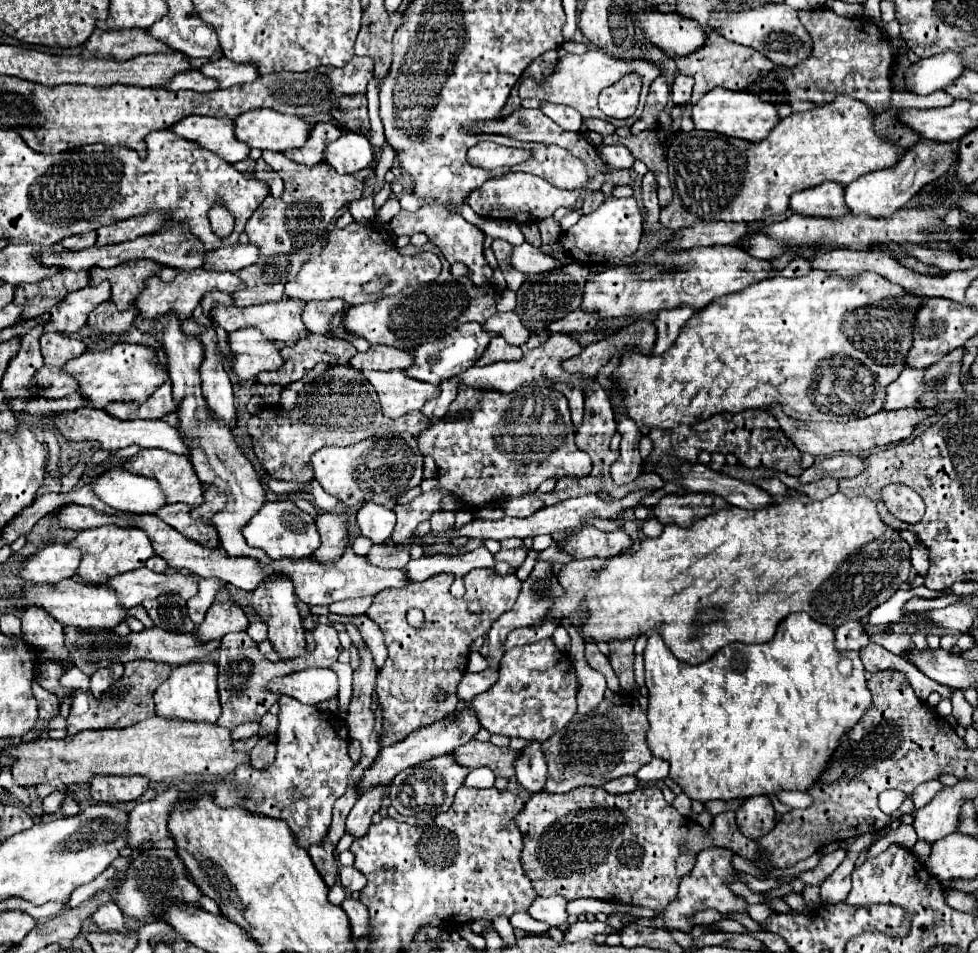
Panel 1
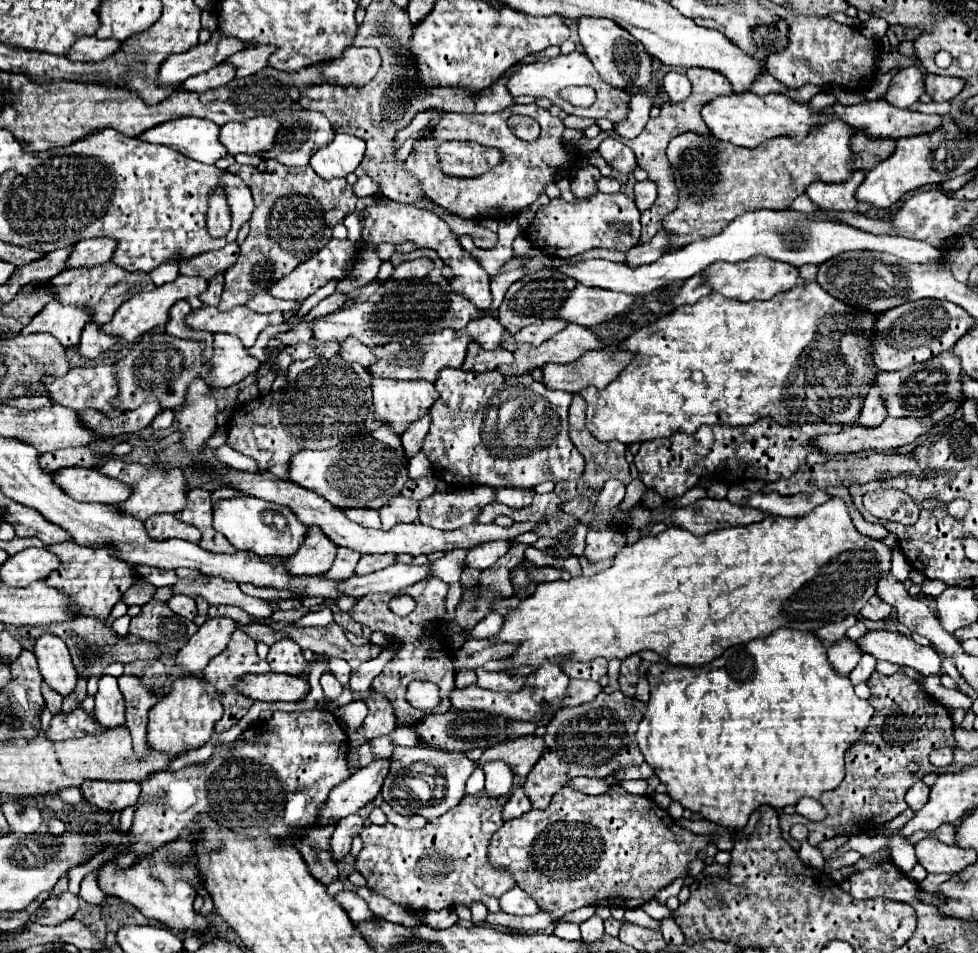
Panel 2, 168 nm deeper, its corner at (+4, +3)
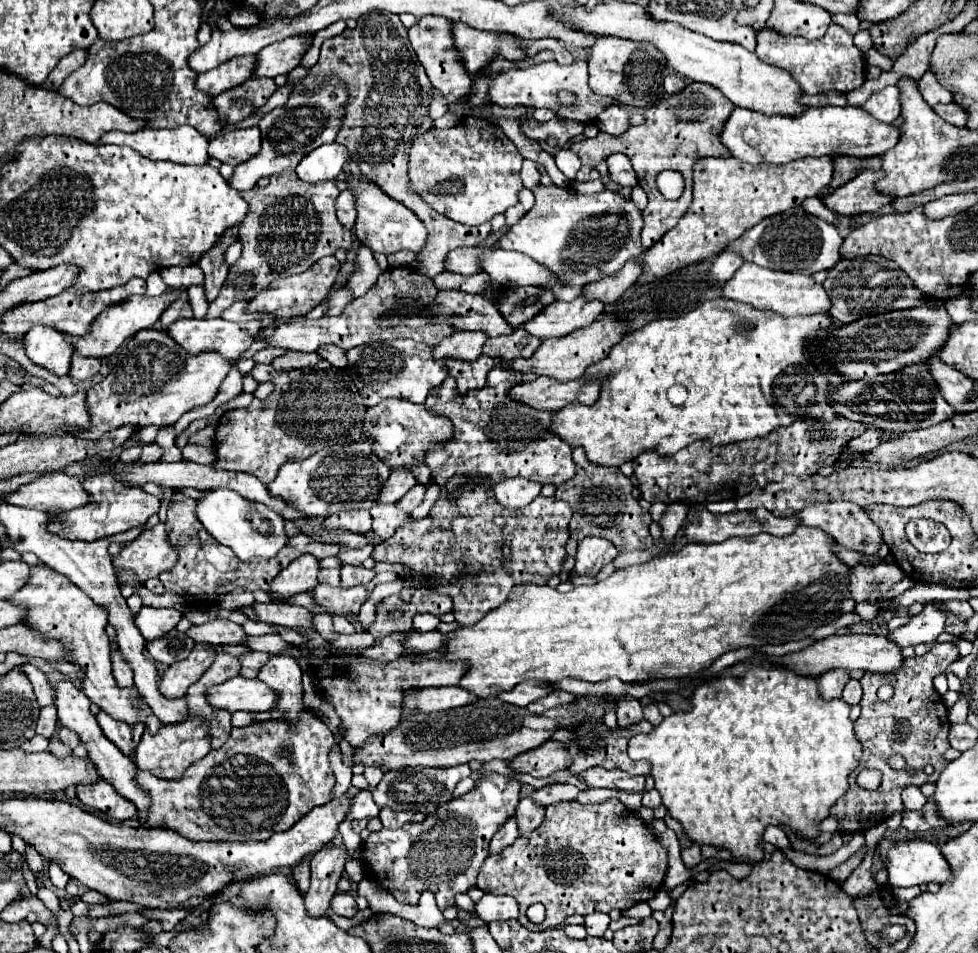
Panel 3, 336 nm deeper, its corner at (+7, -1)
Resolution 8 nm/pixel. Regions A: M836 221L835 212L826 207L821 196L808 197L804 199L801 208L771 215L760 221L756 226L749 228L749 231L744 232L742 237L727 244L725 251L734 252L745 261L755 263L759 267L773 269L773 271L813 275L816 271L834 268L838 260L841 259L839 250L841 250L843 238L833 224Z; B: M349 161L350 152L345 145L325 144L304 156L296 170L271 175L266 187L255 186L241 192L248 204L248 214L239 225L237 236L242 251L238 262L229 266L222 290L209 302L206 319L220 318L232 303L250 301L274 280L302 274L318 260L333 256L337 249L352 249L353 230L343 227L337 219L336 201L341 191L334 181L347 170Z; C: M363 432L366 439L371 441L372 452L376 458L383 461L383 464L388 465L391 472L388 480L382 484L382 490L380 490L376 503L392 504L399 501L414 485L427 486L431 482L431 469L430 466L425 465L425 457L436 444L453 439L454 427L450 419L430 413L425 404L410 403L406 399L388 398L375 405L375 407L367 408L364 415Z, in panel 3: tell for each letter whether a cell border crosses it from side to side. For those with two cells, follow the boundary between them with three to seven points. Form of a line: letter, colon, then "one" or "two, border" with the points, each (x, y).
A: two, border (802, 207), (805, 212), (814, 214), (832, 224)
B: two, border (295, 170), (307, 182), (313, 183), (326, 179), (333, 180)
C: two, border (391, 472), (396, 467), (409, 468), (417, 483)

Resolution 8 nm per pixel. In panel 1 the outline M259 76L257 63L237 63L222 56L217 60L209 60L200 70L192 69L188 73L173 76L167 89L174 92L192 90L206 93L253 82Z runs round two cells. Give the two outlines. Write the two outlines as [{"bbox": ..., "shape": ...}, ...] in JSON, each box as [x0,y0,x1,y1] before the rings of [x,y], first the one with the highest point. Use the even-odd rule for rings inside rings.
[{"bbox":[200,56,260,89],"shape":[[[225,56],[217,58],[217,60],[209,60],[200,71],[205,77],[219,81],[220,89],[253,82],[260,76],[257,63],[237,63]]]},{"bbox":[167,69,220,93],"shape":[[[192,69],[188,73],[173,76],[167,89],[174,92],[192,90],[194,92],[206,93],[220,89],[220,85],[219,81],[214,78],[205,77],[200,70]]]}]

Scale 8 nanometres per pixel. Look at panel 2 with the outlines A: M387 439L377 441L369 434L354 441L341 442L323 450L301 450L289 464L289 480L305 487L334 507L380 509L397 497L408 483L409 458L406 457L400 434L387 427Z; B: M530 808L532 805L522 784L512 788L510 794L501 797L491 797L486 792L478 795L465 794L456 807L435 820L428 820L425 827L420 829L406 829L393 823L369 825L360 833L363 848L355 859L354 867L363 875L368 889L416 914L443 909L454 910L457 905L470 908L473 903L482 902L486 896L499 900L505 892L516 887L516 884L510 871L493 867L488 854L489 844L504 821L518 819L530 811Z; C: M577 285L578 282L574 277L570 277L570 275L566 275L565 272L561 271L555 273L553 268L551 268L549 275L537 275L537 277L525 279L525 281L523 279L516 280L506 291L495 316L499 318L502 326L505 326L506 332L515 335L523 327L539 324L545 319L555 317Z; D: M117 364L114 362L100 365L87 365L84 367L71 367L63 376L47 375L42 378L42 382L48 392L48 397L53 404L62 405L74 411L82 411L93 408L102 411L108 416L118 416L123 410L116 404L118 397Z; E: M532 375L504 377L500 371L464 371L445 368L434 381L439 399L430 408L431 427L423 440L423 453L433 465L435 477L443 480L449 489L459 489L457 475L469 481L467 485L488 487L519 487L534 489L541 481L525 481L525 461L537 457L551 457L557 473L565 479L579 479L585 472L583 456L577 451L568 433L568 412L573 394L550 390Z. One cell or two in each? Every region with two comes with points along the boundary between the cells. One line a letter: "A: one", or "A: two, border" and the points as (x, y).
A: one
B: two, border (510, 794), (502, 807), (502, 818), (504, 820)
C: one
D: one
E: one

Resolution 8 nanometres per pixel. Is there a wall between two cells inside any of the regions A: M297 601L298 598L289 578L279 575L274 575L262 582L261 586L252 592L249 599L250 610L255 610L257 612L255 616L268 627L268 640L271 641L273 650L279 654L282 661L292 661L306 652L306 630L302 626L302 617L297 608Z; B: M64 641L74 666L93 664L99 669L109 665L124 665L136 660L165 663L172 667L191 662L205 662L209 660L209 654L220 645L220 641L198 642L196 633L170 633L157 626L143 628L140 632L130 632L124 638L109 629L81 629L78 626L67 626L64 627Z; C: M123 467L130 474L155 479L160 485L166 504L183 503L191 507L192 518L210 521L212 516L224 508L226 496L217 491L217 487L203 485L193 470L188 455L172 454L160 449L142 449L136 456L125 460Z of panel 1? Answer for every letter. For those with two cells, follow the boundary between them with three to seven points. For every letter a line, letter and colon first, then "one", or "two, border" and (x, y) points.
A: one
B: one
C: two, border (206, 485), (203, 488), (203, 501), (192, 509)

